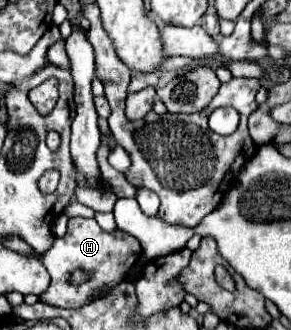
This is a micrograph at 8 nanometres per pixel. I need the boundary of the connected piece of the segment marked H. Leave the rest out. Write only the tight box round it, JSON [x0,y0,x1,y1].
[40,217,142,309]

